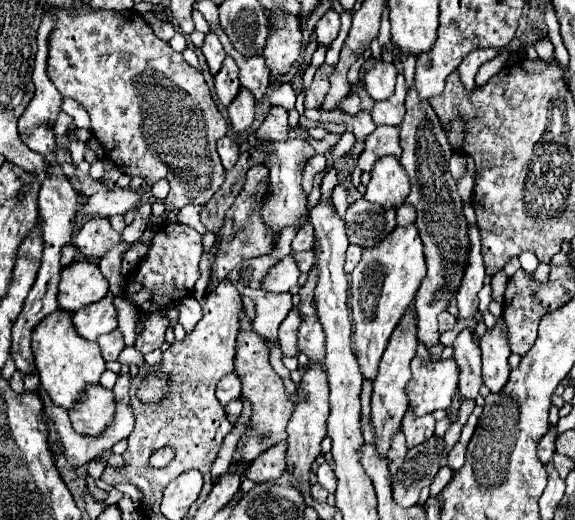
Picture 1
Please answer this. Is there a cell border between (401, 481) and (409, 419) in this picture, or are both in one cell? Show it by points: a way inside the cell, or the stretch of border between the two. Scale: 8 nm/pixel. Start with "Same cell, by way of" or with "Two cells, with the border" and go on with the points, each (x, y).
Two cells, with the border (409, 449), (413, 448), (414, 446), (418, 446), (418, 444), (425, 443), (427, 439), (430, 439), (434, 435)

